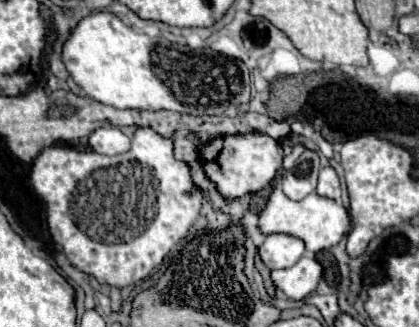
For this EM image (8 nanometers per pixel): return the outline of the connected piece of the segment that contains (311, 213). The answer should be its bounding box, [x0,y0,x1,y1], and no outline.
[258,186,352,252]

